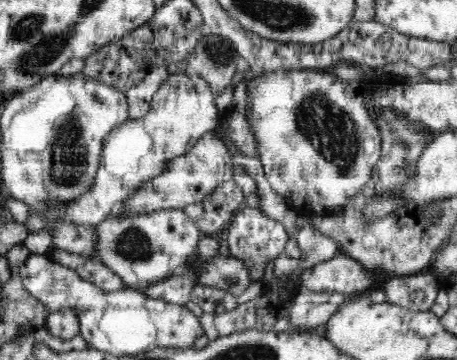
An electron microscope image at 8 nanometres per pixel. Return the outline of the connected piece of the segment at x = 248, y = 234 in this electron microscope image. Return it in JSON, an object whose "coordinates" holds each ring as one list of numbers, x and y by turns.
{"coordinates":[[246,206,235,213,228,232,228,248,230,252,234,252,234,256,246,256,246,260,250,260,250,264,254,264,254,281,264,280,264,266,270,269,278,254,284,254,286,242,289,235,285,230,282,222,270,218,260,208,250,208]]}

